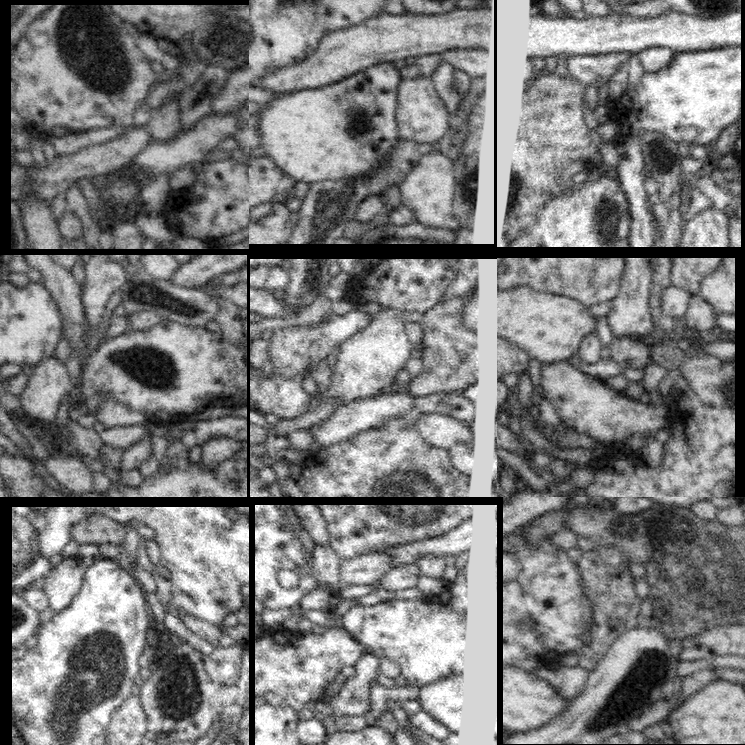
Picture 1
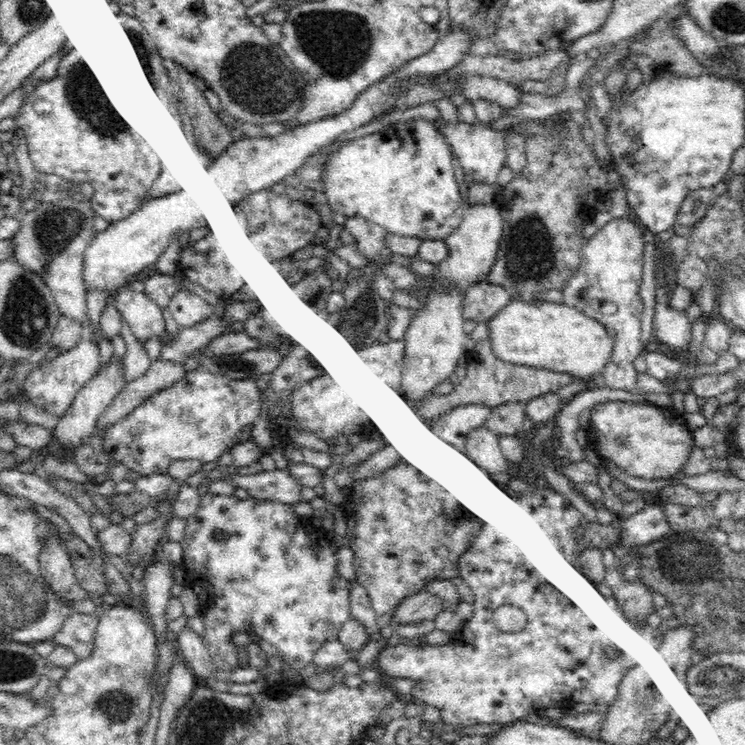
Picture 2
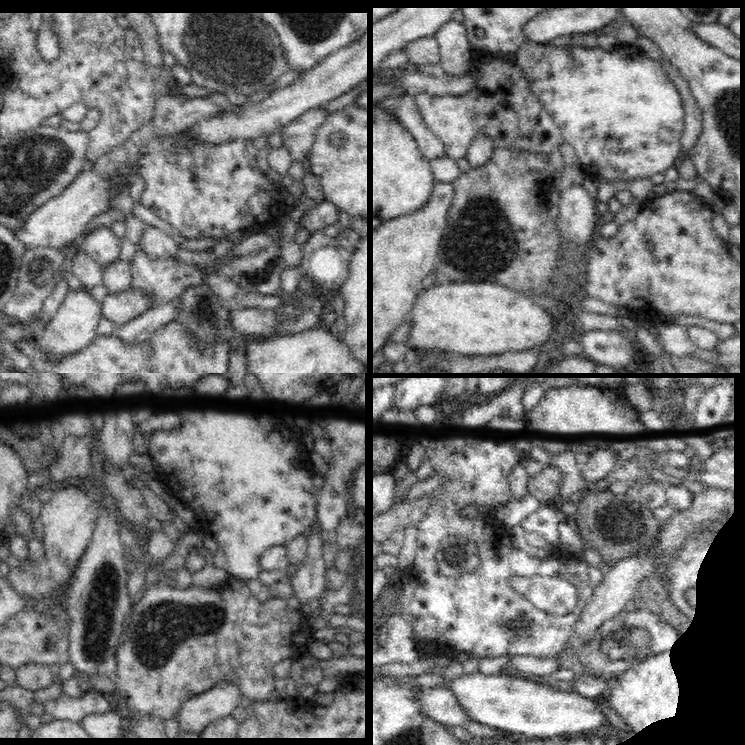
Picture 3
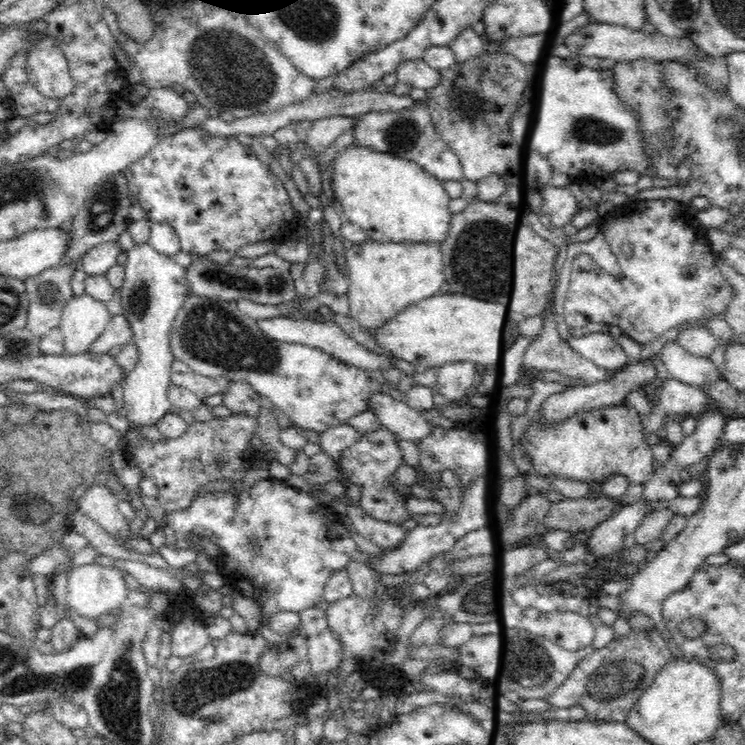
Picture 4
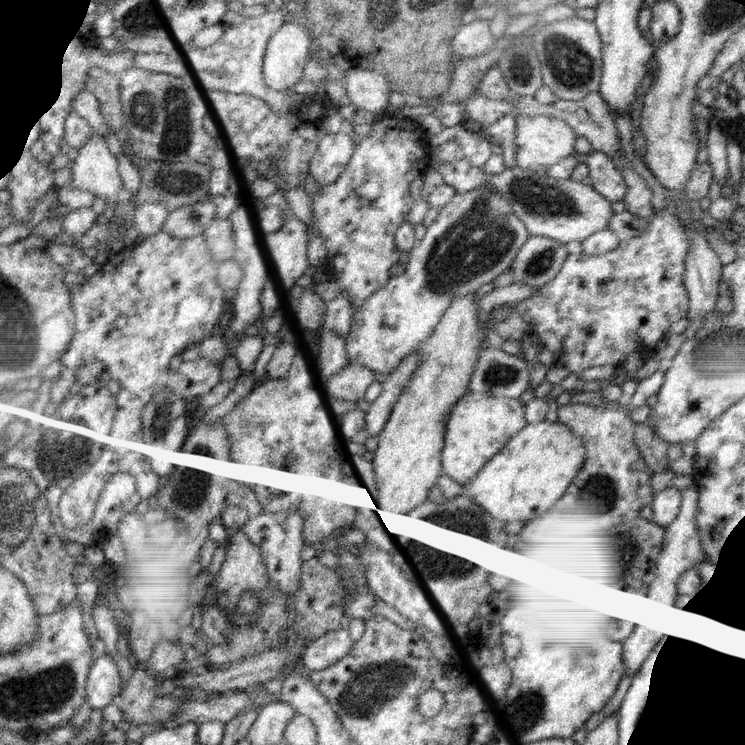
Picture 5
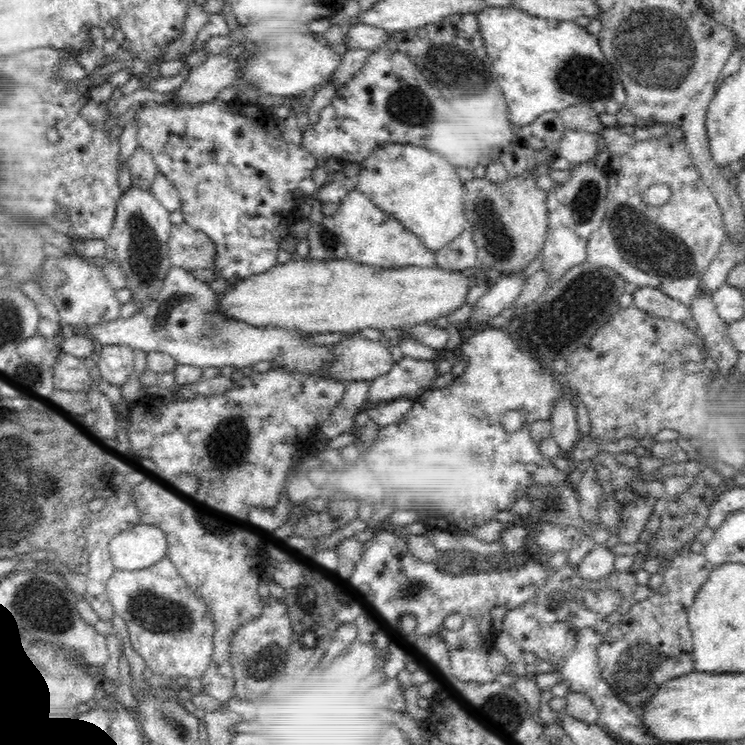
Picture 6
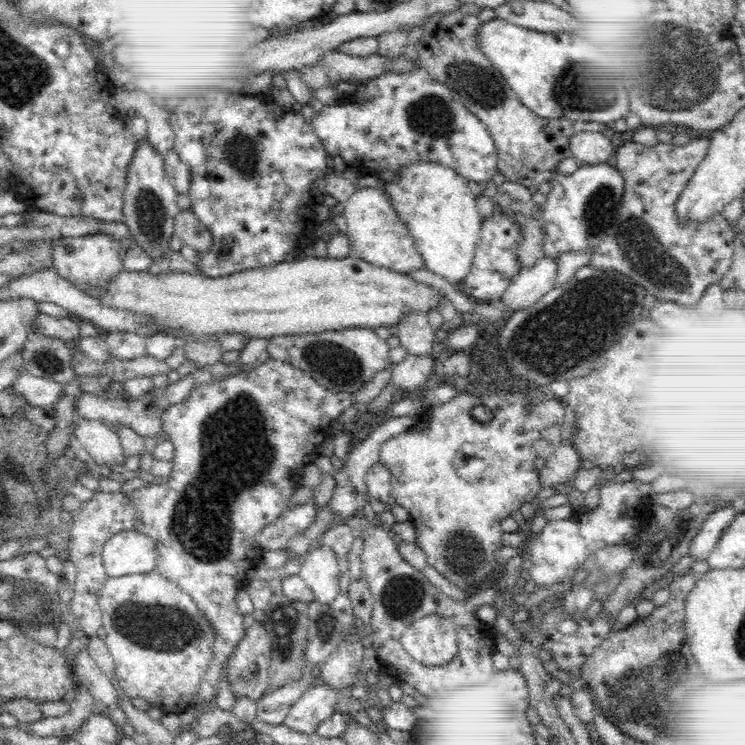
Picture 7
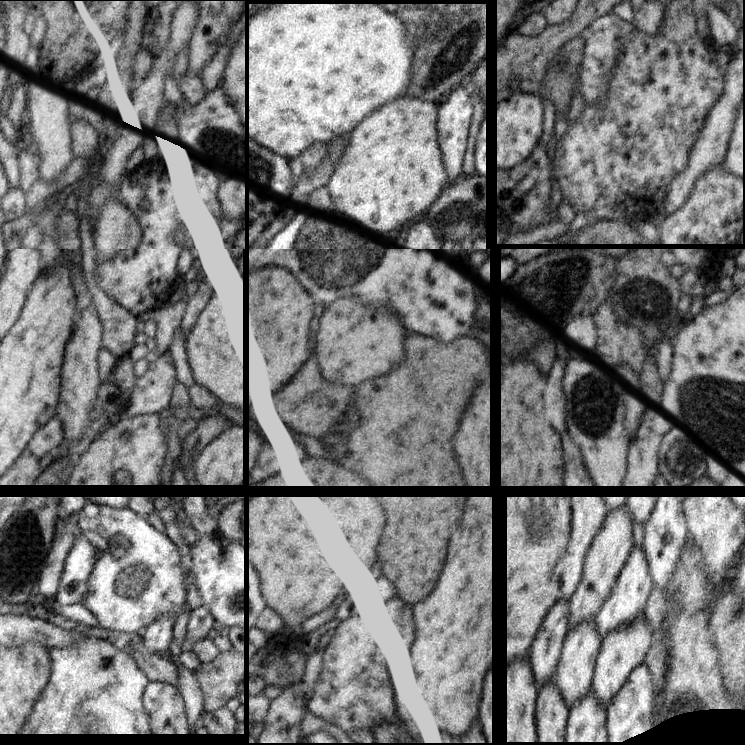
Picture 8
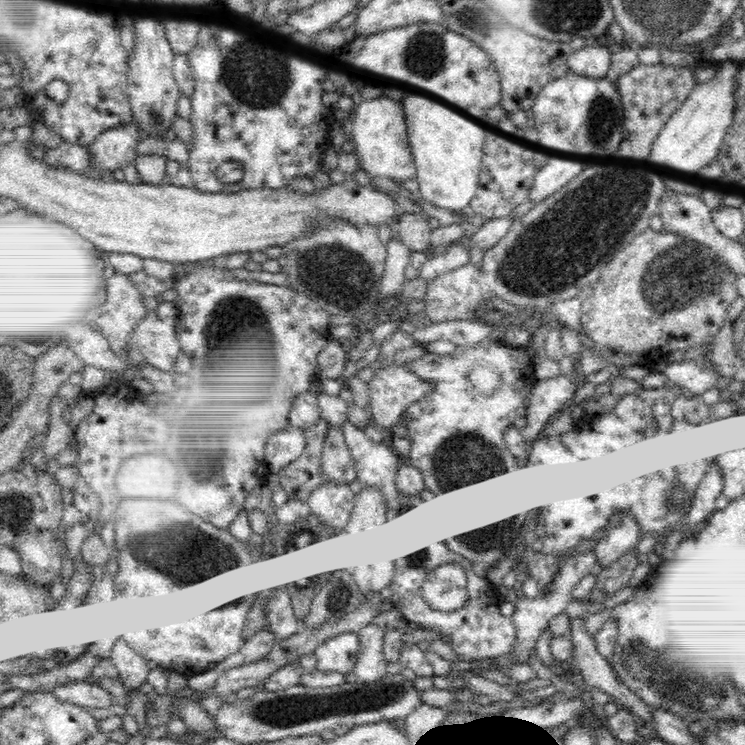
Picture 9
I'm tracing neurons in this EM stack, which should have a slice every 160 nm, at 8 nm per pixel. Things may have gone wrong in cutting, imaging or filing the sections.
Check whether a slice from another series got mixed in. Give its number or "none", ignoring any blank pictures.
8

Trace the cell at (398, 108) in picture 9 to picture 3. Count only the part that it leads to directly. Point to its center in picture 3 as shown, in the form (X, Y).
(387, 270)

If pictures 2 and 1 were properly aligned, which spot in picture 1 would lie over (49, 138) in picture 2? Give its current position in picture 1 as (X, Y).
(34, 75)

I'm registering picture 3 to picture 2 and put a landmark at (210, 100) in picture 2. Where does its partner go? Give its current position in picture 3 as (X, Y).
(173, 61)

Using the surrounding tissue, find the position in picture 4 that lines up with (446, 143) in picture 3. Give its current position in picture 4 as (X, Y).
(453, 164)

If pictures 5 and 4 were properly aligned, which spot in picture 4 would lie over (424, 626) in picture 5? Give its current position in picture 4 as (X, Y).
(562, 271)

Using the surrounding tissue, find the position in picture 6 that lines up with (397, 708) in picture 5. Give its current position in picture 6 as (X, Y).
(669, 223)

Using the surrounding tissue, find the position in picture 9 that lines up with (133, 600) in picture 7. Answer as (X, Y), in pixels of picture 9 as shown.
(139, 524)

